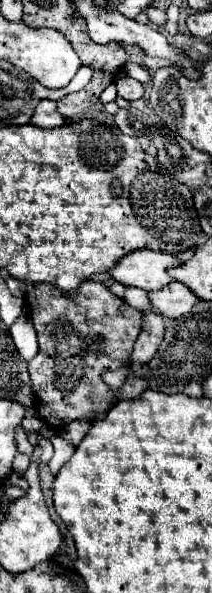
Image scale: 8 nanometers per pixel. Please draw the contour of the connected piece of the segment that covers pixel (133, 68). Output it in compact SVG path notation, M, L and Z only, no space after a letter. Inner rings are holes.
M129 61L125 65L124 70L128 76L140 81L142 84L151 80L151 76L147 69L142 68L142 66L138 63Z

